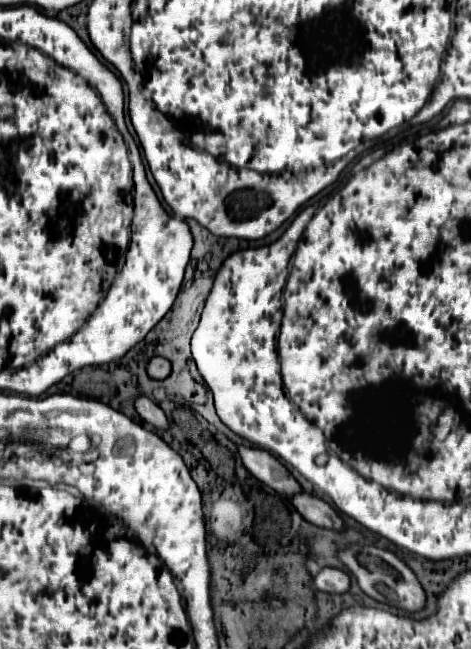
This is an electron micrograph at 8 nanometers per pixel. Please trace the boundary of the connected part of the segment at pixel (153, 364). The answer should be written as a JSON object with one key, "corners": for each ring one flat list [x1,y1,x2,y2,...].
{"corners":[[154,356,154,358,148,362,146,370,148,370,148,376,150,376,150,378,162,380,162,378,166,378,166,376,170,374,170,362,168,362,166,358]]}

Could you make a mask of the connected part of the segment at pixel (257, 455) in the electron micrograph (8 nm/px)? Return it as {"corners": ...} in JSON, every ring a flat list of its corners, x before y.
{"corners":[[238,446,238,454,242,458,242,464,250,474,254,474,260,482,268,484,270,488,278,490,280,494,292,494,300,492,300,484,288,474,288,470,270,454,260,448,248,448]]}

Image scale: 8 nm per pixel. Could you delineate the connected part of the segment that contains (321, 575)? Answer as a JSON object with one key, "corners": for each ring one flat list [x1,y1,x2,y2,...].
{"corners":[[322,568,316,576,314,576,314,586,322,592,330,592,330,594,342,594,350,588,350,578,344,570,338,568]]}

